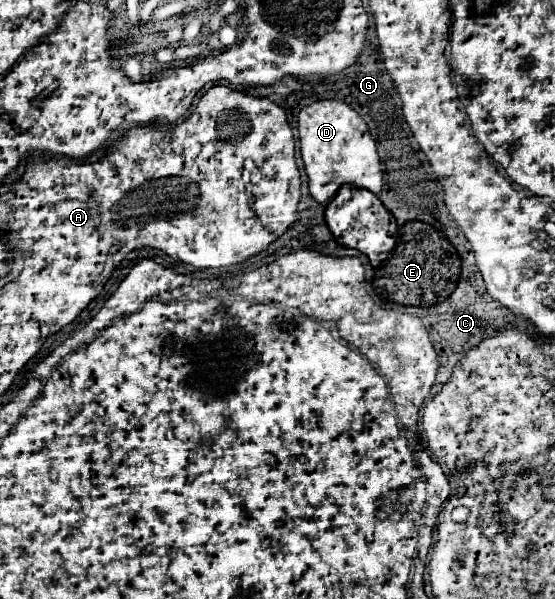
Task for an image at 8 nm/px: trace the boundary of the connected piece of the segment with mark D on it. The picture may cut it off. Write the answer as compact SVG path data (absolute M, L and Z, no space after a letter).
M318 100L302 108L298 116L298 136L308 188L316 202L326 204L344 184L354 184L378 194L384 186L382 164L366 122L348 104L338 100Z

